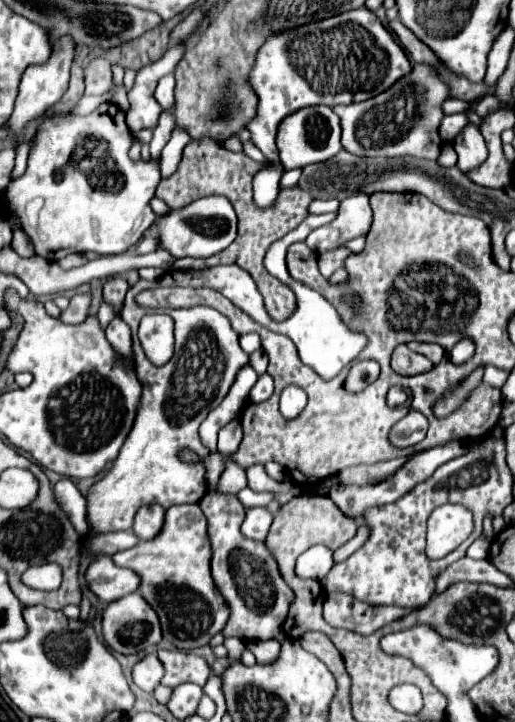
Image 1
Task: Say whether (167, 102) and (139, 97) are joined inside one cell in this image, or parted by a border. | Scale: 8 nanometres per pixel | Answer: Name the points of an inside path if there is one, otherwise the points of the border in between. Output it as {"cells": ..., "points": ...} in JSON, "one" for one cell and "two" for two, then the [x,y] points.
{"cells":"two","points":[[163,111],[162,107],[158,104],[158,102],[154,100],[154,90],[156,89],[156,86],[158,85],[160,78],[173,74]]}

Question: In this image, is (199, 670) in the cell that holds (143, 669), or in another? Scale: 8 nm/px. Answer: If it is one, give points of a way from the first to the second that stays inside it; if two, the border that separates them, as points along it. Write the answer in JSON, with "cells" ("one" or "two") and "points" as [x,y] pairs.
{"cells":"two","points":[[156,651],[158,658],[160,659],[160,662],[162,662],[165,670],[164,677],[160,680],[161,685]]}

